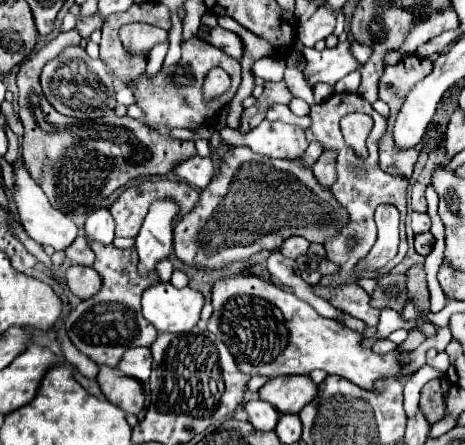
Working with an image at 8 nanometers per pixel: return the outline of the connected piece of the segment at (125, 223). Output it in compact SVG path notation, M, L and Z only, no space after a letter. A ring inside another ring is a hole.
M145 179L143 183L125 189L109 209L115 221L115 237L135 237L151 201L163 197L177 199L181 207L181 219L191 211L191 205L197 203L199 193L191 185L171 179Z

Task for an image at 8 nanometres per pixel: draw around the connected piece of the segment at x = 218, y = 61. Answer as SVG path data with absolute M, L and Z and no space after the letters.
M191 37L189 41L185 41L181 45L181 49L183 49L181 59L175 65L167 67L165 71L157 73L157 77L153 81L147 79L147 75L143 75L137 83L131 85L131 89L137 95L137 105L145 111L147 125L155 127L159 131L169 131L175 127L199 129L213 119L217 109L223 105L223 103L205 103L205 99L203 99L203 81L213 67L221 67L231 77L231 89L227 91L231 95L229 99L233 99L233 95L241 83L239 61L231 59L229 55L223 55L223 51L219 51L217 47L211 47L207 41L203 41L199 37Z

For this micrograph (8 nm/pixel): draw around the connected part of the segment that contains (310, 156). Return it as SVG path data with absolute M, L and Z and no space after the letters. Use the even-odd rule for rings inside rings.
M313 141L313 143L307 147L307 157L297 159L297 163L303 163L303 165L313 165L313 163L319 159L319 155L321 155L321 153L323 153L323 143Z

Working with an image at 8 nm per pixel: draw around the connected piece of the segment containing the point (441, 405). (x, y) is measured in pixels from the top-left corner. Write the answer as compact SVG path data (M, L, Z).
M433 379L427 383L421 391L421 401L419 401L421 411L427 415L429 423L439 421L445 415L445 393L441 389L441 381Z

